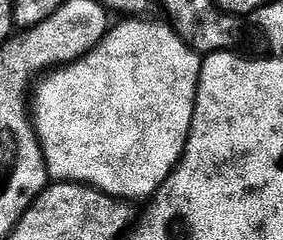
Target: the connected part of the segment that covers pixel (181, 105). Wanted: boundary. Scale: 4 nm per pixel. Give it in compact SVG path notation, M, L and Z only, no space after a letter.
M126 19L121 22L123 25L115 24L110 32L106 34L106 39L100 42L87 57L81 57L78 61L65 67L55 68L53 72L43 76L37 82L32 93L32 120L34 122L34 131L38 135L38 142L42 144L42 154L46 160L47 174L55 182L72 181L79 185L90 185L93 189L98 189L101 193L107 193L110 197L121 197L123 199L146 197L145 199L150 199L158 192L159 187L170 178L174 168L181 161L182 153L186 149L186 144L190 138L192 115L194 114L194 104L198 94L198 80L200 79L203 58L169 24L163 23L161 25L158 21L150 20Z

